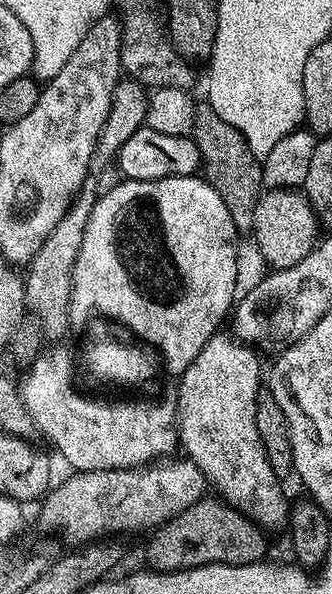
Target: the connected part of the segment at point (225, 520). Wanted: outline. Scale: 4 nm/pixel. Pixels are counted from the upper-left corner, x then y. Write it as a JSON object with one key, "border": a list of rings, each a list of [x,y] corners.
{"border":[[[214,494],[197,500],[161,528],[153,529],[151,536],[146,556],[155,572],[179,572],[205,564],[256,564],[267,559],[267,533],[263,528]]]}

